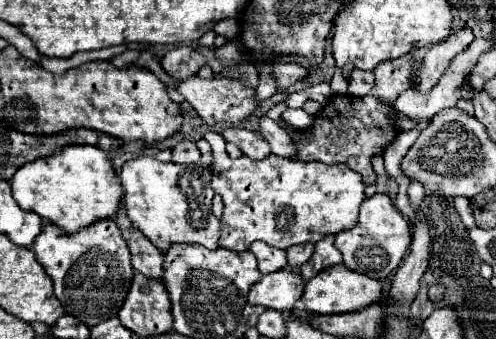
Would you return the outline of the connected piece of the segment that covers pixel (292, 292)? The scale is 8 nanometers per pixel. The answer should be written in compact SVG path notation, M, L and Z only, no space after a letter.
M284 267L276 273L262 275L262 279L250 289L248 301L252 305L264 305L266 309L276 309L288 313L294 303L302 297L304 281L298 267Z

